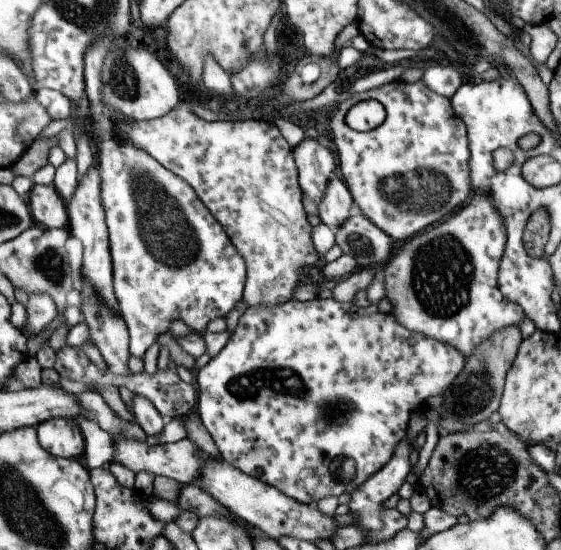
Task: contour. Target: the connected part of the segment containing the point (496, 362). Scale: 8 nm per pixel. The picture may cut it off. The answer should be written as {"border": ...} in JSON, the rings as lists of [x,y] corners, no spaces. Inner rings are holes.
{"border":[[[517,326],[508,327],[496,331],[490,338],[481,342],[481,345],[465,359],[461,373],[441,395],[443,402],[436,410],[439,414],[440,436],[469,431],[471,426],[489,419],[491,414],[498,410],[506,373],[512,366],[521,342]]]}

